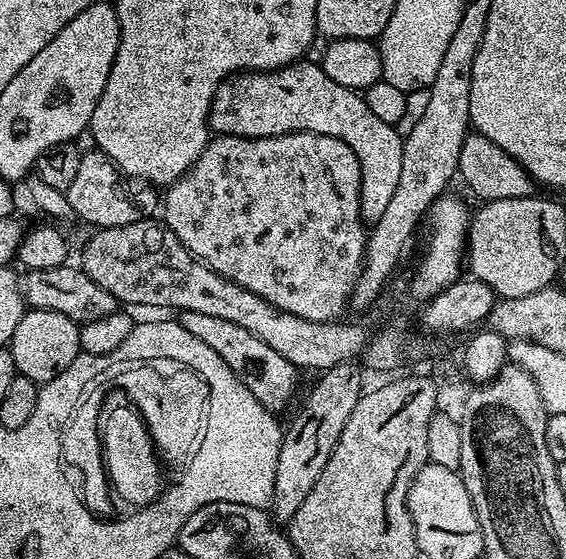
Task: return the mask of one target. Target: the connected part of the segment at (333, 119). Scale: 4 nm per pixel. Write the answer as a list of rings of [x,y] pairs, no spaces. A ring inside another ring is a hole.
[[[307,62],[288,63],[278,71],[245,71],[236,74],[230,81],[220,83],[215,100],[211,102],[207,126],[215,135],[244,135],[250,139],[277,137],[294,131],[312,131],[318,135],[337,137],[345,141],[345,145],[353,149],[365,180],[365,202],[360,204],[359,213],[364,224],[375,223],[381,217],[381,213],[385,213],[394,191],[397,190],[397,181],[401,178],[404,136],[400,135],[392,124],[375,116],[360,92],[345,89],[345,85],[337,85],[337,81],[333,81],[324,73],[318,62]]]

